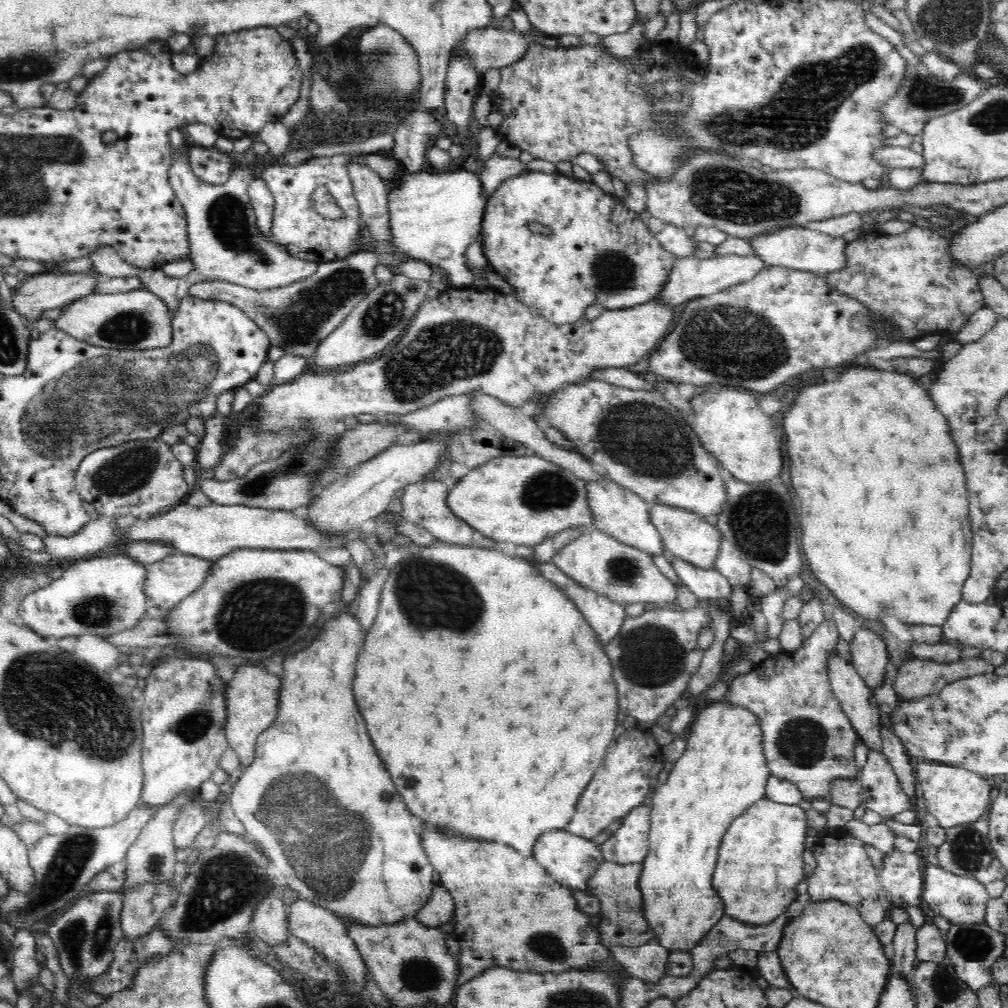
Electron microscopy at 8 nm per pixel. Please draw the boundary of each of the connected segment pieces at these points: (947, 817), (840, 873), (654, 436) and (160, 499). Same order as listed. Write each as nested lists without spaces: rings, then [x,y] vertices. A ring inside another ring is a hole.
[[[914,760],[913,778],[918,780],[918,788],[926,799],[926,810],[937,818],[942,828],[954,828],[960,824],[976,822],[984,812],[988,812],[992,802],[991,786],[987,779],[966,768],[956,768],[942,762]]]
[[[840,834],[836,836],[822,835],[818,838],[813,849],[813,857],[816,859],[816,866],[808,875],[807,886],[810,894],[810,902],[820,900],[837,900],[844,904],[856,907],[862,918],[871,926],[878,926],[880,922],[889,919],[887,910],[892,904],[904,907],[909,903],[910,906],[919,907],[922,904],[922,876],[924,876],[924,860],[918,852],[902,852],[894,849],[890,854],[883,858],[882,868],[876,868],[872,860],[868,857],[864,849],[864,842],[854,838],[850,834]]]
[[[592,379],[590,384],[580,384],[580,386],[576,384],[576,386],[570,386],[568,390],[564,390],[564,392],[558,390],[558,392],[552,396],[548,408],[544,410],[544,416],[540,416],[540,418],[536,418],[536,420],[544,420],[544,422],[556,426],[556,429],[564,433],[568,442],[573,444],[573,448],[575,448],[576,452],[591,461],[597,468],[601,468],[608,478],[617,482],[621,487],[631,490],[648,503],[672,505],[678,508],[688,509],[690,512],[695,512],[704,517],[709,524],[715,525],[717,522],[716,518],[720,516],[720,512],[722,512],[722,508],[724,508],[724,504],[726,504],[726,485],[724,485],[724,479],[722,479],[722,474],[720,474],[720,464],[712,453],[709,453],[702,447],[700,439],[698,439],[694,430],[692,430],[690,425],[682,418],[682,414],[678,412],[678,409],[664,399],[657,390],[626,390],[625,387],[618,388],[618,386],[612,386],[612,384],[606,384],[606,382],[598,382],[598,380]]]
[[[159,437],[147,441],[132,440],[88,453],[74,472],[74,482],[82,500],[94,504],[101,514],[142,516],[174,507],[190,494],[188,484],[182,477],[182,467],[171,445]]]

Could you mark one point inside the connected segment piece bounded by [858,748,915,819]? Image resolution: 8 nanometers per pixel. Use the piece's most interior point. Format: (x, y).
(883, 794)

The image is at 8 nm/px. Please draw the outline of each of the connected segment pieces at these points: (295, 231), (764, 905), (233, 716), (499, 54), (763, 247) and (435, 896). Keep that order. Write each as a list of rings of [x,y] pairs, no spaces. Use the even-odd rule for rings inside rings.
[[[369,153],[365,155],[334,155],[312,157],[298,166],[278,165],[276,163],[262,169],[257,175],[262,178],[274,195],[274,212],[271,236],[279,245],[292,253],[296,258],[315,262],[342,260],[356,252],[354,238],[360,233],[362,223],[360,209],[354,197],[353,185],[348,172],[348,162],[357,160],[367,164],[386,182],[388,190],[394,188],[401,178],[408,174],[402,169],[402,163],[393,155]],[[325,186],[336,202],[341,206],[344,215],[339,219],[322,217],[313,207],[311,194],[319,187]]]
[[[764,798],[750,806],[732,820],[730,828],[724,832],[718,848],[718,864],[712,878],[714,888],[718,890],[720,898],[726,904],[726,914],[734,916],[736,920],[749,925],[766,925],[776,920],[780,914],[788,910],[788,906],[798,898],[796,886],[804,878],[803,854],[806,840],[805,810],[798,805],[774,803]]]
[[[262,664],[239,666],[236,676],[224,684],[224,702],[226,717],[224,732],[232,750],[240,757],[242,768],[252,761],[256,750],[256,736],[270,728],[276,720],[277,697],[280,696],[280,678],[269,674]]]
[[[484,27],[468,31],[459,43],[474,69],[484,75],[491,68],[503,68],[520,61],[526,54],[527,39],[518,31]]]
[[[782,227],[772,232],[761,233],[749,239],[752,241],[752,254],[762,259],[766,266],[781,266],[799,271],[806,271],[821,275],[824,272],[836,272],[844,268],[844,244],[843,237],[836,238],[809,228]]]
[[[438,884],[432,888],[428,900],[421,905],[413,918],[427,927],[440,928],[444,923],[448,923],[454,911],[455,906],[452,895],[446,887]]]

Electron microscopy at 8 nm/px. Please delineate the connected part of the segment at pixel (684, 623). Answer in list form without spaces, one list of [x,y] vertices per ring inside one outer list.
[[[696,605],[687,611],[678,611],[671,607],[656,607],[652,611],[645,610],[645,613],[639,617],[624,616],[620,632],[606,646],[606,654],[610,656],[610,662],[612,662],[612,676],[620,690],[618,704],[624,714],[633,716],[639,724],[647,726],[656,723],[656,719],[662,716],[678,698],[681,698],[682,692],[687,690],[688,680],[699,670],[705,650],[698,645],[698,634],[706,626],[712,626],[712,624],[710,624],[708,610],[702,605]]]

